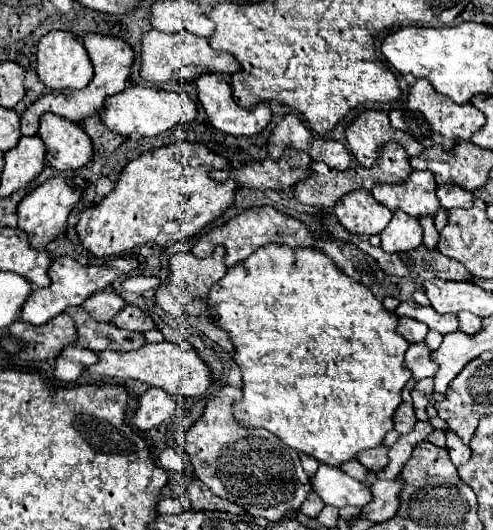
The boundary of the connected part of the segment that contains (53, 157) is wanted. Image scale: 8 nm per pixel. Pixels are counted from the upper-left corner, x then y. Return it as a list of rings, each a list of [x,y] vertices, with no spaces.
[[[44,114],[38,136],[46,144],[46,162],[58,170],[82,168],[92,158],[92,142],[86,132],[62,116]]]

